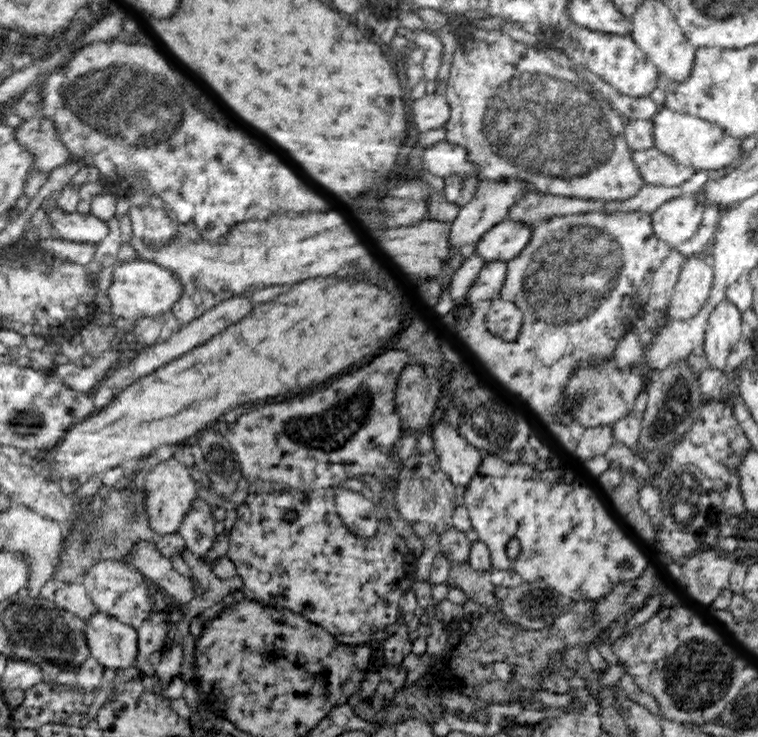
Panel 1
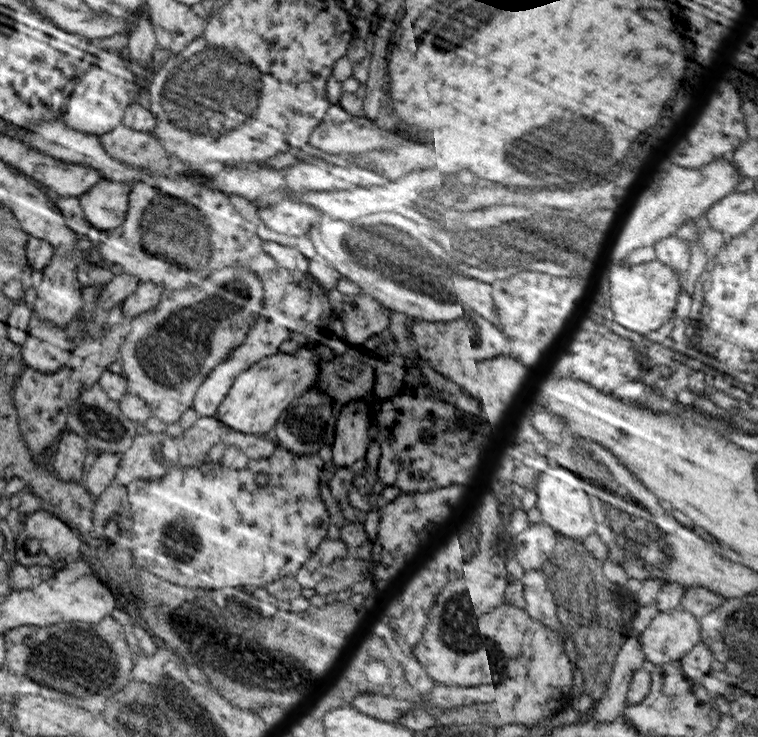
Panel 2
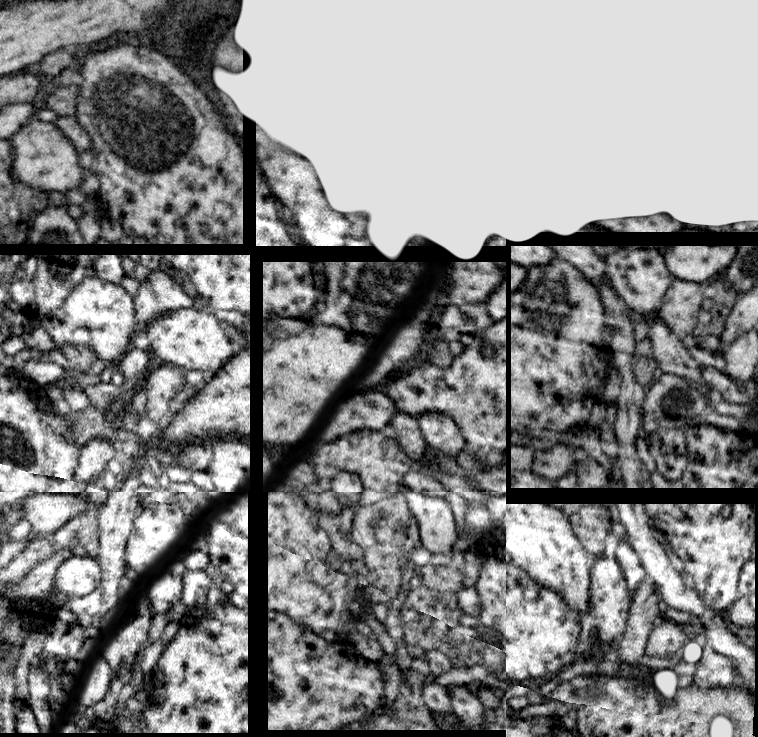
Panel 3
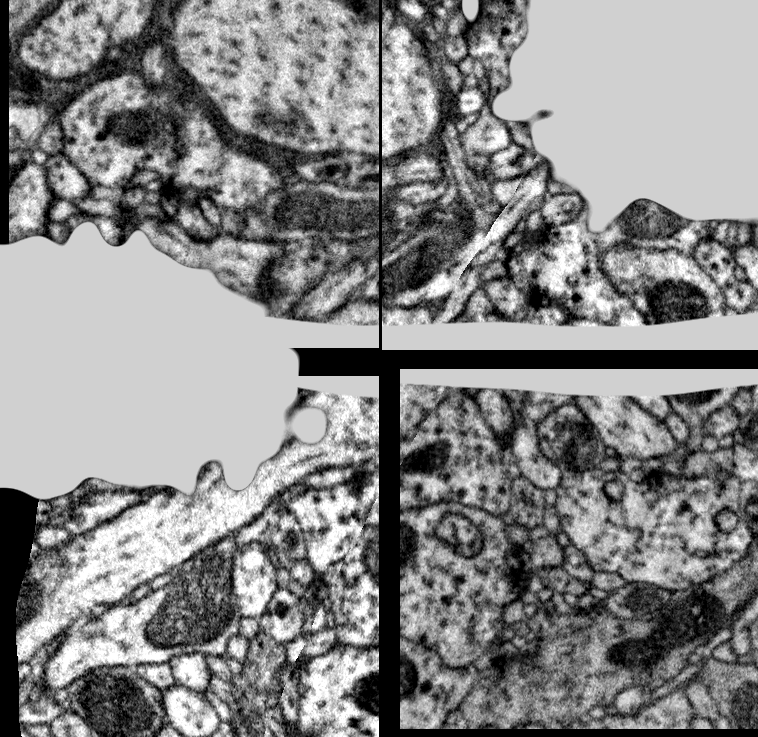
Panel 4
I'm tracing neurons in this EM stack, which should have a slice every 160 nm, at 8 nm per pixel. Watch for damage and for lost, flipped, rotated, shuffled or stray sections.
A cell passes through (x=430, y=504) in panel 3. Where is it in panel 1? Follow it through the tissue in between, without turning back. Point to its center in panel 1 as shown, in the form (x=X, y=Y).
(x=459, y=460)

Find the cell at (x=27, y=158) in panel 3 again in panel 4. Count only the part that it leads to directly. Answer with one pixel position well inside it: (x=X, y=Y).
(x=19, y=220)

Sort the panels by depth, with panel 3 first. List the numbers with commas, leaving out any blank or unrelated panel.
3, 1, 4, 2

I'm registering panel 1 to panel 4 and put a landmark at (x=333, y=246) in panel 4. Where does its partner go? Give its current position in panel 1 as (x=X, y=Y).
(x=281, y=236)

